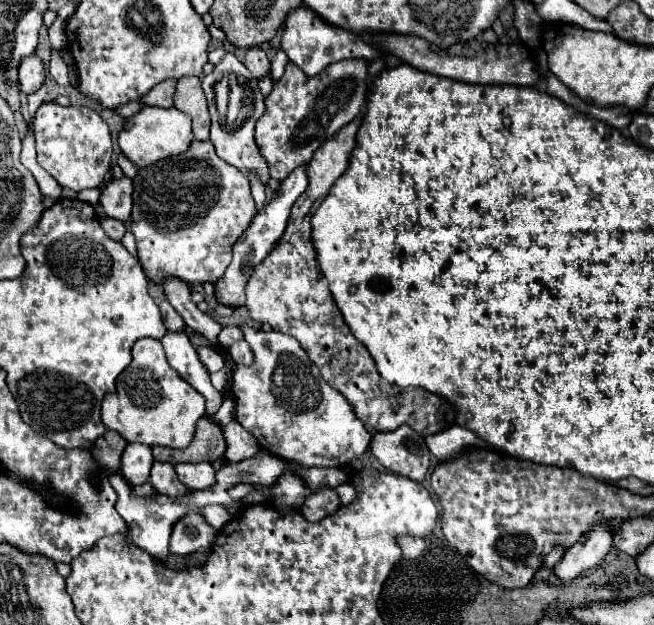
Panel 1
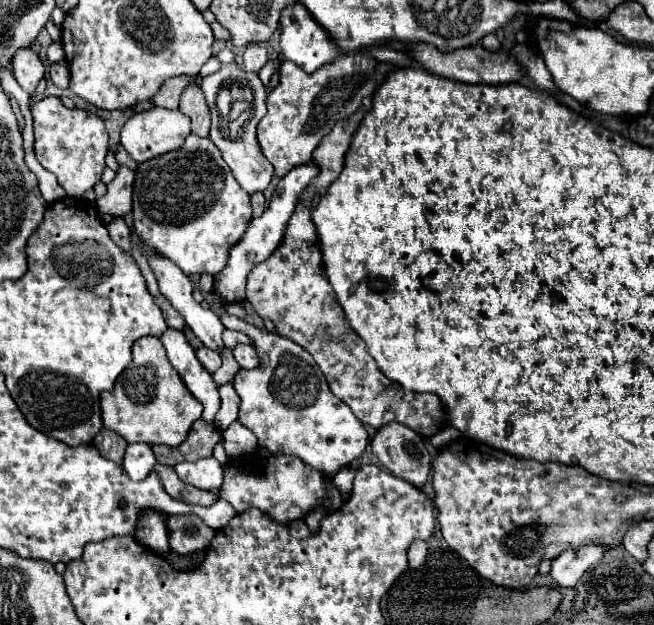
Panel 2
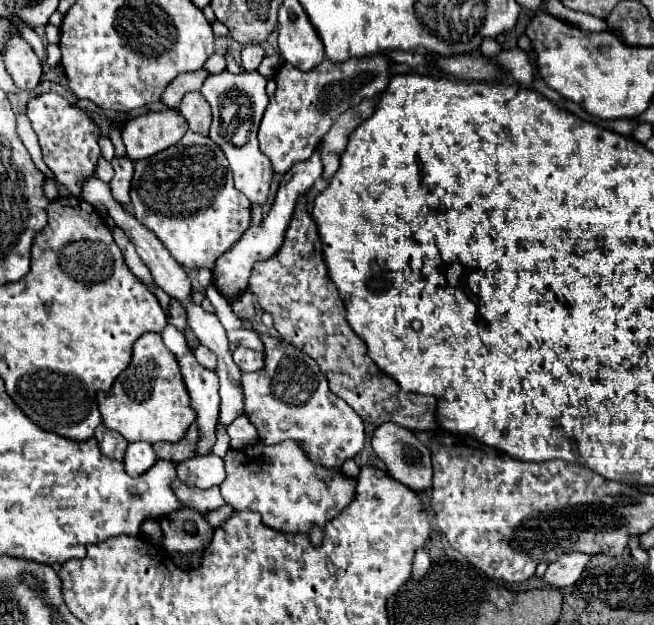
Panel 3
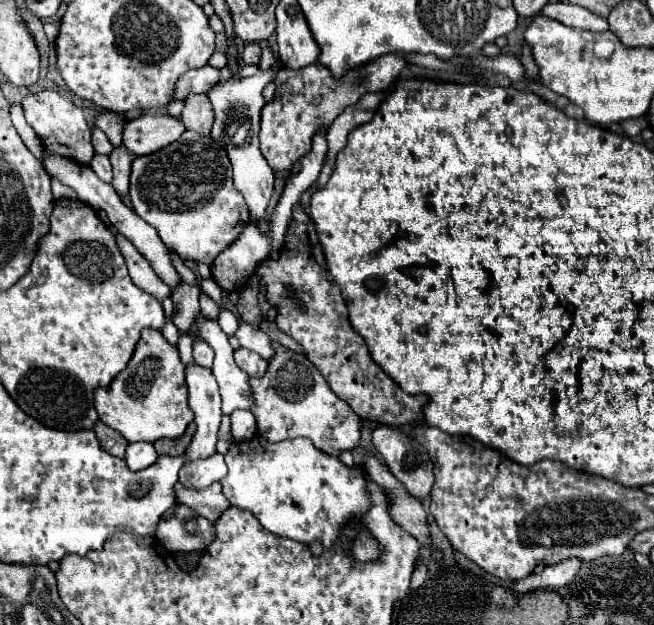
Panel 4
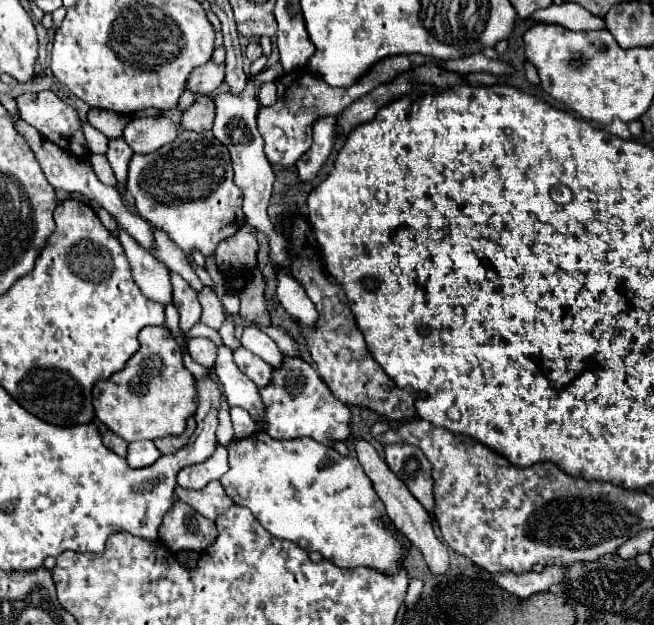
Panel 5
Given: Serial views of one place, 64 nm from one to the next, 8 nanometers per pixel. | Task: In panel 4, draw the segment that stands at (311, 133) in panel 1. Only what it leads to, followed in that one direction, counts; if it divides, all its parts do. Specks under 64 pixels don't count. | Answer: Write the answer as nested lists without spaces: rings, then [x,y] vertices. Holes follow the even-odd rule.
[[[384,54],[364,66],[348,70],[340,78],[334,78],[332,72],[320,62],[300,70],[282,66],[274,80],[276,96],[262,108],[260,120],[260,150],[270,168],[290,170],[296,160],[310,152],[314,134],[330,126],[344,108],[356,104],[364,94],[384,92],[386,88],[390,88],[404,66],[406,60],[400,54]]]

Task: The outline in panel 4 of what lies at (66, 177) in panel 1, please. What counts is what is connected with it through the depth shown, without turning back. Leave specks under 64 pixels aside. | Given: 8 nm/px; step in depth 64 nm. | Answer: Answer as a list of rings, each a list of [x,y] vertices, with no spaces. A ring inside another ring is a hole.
[[[42,90],[38,94],[30,94],[22,100],[22,108],[26,114],[28,124],[36,130],[36,134],[42,140],[42,146],[48,154],[58,154],[62,158],[68,158],[78,164],[90,164],[94,158],[94,146],[92,146],[92,128],[88,126],[82,108],[74,106],[70,100],[62,98],[54,90]]]

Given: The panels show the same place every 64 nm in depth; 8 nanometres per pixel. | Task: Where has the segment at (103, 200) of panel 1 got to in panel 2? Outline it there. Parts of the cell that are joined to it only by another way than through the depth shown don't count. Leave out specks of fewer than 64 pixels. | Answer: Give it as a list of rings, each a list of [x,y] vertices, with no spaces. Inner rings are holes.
[[[120,166],[116,178],[106,186],[106,194],[96,200],[96,208],[102,216],[122,218],[132,210],[132,180],[134,172]]]

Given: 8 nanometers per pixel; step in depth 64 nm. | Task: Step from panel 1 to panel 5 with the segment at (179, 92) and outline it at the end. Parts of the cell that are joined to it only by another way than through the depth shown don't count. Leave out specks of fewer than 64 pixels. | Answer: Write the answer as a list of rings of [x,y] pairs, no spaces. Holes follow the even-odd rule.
[[[198,96],[196,102],[182,112],[182,128],[194,132],[210,132],[214,124],[214,102],[208,96]]]

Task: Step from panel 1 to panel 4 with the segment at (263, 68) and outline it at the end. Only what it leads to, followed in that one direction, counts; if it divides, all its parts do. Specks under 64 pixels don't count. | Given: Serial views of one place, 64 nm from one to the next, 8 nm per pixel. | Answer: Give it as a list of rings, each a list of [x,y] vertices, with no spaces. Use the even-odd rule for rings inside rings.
[[[247,44],[242,53],[241,58],[245,61],[246,64],[258,64],[260,62],[260,54],[262,54],[262,48],[260,48],[260,44]]]

